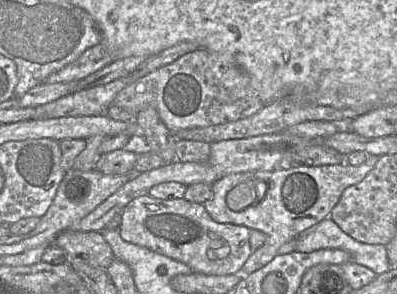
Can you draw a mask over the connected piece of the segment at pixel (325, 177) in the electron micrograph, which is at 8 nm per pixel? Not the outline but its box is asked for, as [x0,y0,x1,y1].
[203,155,379,276]

